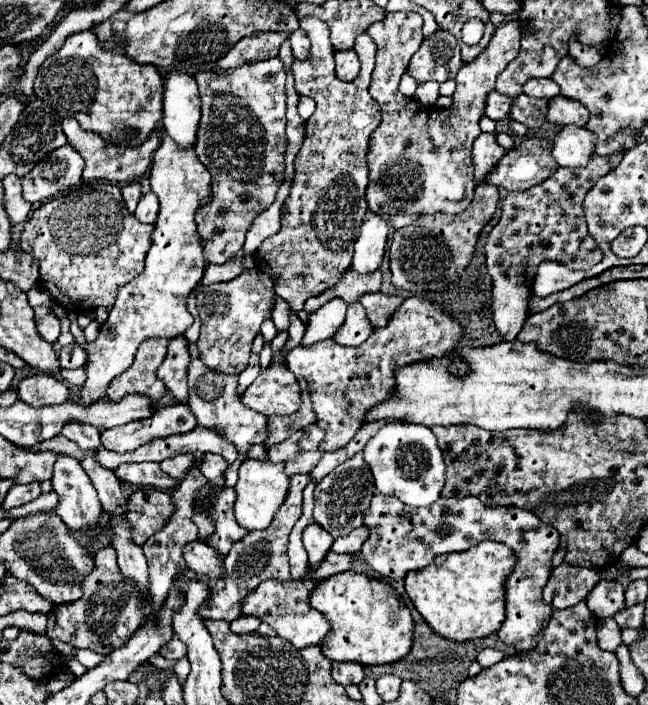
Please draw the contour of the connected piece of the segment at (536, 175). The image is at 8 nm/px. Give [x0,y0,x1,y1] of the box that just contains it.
[487,138,559,192]

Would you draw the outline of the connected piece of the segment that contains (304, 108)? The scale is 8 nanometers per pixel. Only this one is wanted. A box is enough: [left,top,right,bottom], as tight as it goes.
[299,96,315,120]

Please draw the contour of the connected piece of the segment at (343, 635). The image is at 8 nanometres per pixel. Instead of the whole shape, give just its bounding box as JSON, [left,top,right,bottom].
[311,570,415,666]

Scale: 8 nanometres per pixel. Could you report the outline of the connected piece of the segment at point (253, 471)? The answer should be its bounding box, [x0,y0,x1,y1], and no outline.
[235,458,291,530]

